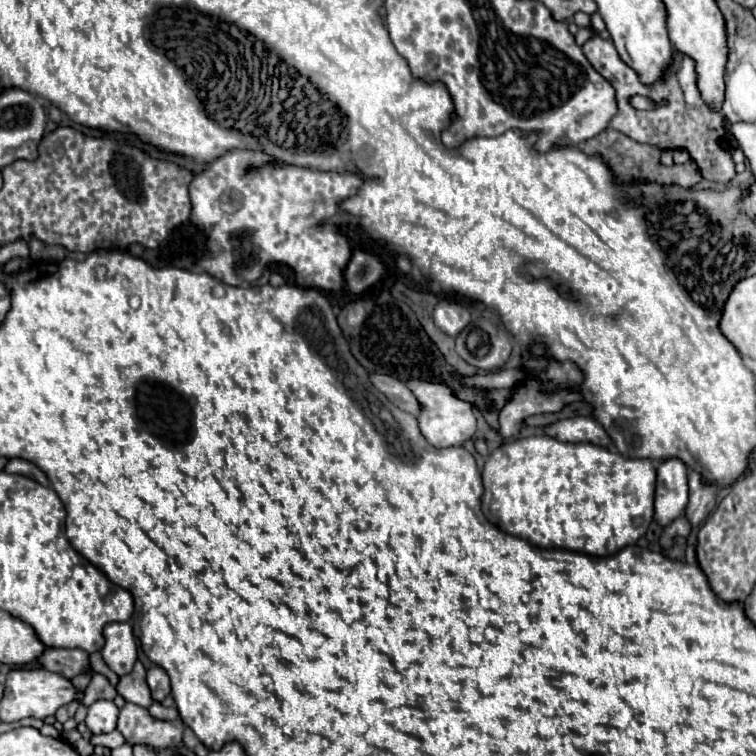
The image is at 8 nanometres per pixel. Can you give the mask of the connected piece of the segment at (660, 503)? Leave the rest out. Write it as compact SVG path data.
M679 458L663 460L657 468L657 492L655 492L655 520L667 526L683 514L689 502L687 466Z

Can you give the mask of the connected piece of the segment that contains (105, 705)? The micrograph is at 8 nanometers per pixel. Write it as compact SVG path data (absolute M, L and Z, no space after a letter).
M97 700L95 704L89 706L85 724L93 734L107 734L115 730L117 716L119 716L119 708L111 700Z

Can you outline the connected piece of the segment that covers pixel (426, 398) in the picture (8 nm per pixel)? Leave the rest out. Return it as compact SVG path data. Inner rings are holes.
M409 378L409 380L405 380L405 386L415 394L417 402L419 402L419 414L417 414L419 430L431 446L435 446L435 448L465 446L465 442L473 438L477 424L475 424L471 404L457 398L447 382L431 382L431 380L423 380L423 378Z

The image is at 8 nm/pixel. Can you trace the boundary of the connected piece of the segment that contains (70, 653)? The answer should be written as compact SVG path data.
M49 646L43 650L43 654L35 660L39 666L65 674L67 678L73 678L83 672L83 668L89 664L89 654L83 650L69 650L69 648L55 648Z

